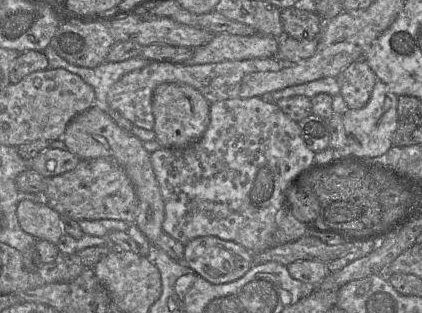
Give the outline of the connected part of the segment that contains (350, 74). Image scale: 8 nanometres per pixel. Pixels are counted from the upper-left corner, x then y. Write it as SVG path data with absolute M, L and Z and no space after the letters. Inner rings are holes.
M357 60L342 70L336 79L344 108L359 109L368 103L377 77L365 60Z

